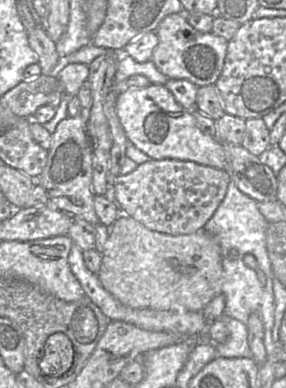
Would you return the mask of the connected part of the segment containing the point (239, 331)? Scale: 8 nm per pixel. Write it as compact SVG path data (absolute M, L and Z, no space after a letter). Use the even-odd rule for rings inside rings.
M222 314L217 319L221 320L229 331L229 338L225 343L215 344L217 357L251 358L252 353L248 344L246 325L225 314Z

